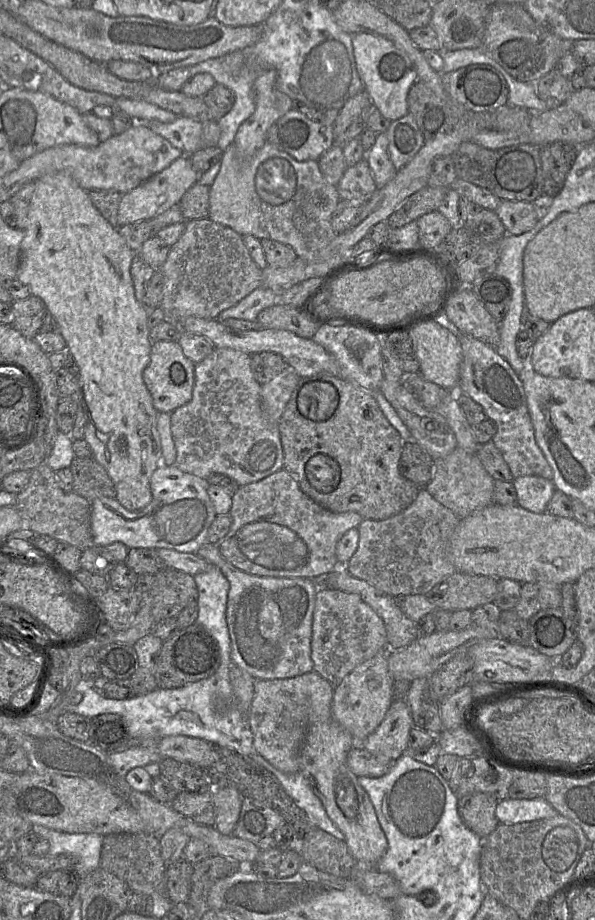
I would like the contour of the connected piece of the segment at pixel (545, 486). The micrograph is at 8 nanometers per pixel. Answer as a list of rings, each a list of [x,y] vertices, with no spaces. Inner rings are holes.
[[[534,475],[514,478],[512,484],[517,493],[516,504],[533,513],[546,512],[556,490],[553,481]]]

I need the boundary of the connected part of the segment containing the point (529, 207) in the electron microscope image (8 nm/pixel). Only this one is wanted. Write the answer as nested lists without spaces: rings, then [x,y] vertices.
[[[502,200],[495,213],[509,235],[528,232],[538,222],[533,202]]]

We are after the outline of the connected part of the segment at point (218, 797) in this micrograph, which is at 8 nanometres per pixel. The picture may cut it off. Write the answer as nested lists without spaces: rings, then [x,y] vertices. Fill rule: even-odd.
[[[214,788],[215,828],[223,835],[232,835],[239,819],[244,796],[234,788]]]

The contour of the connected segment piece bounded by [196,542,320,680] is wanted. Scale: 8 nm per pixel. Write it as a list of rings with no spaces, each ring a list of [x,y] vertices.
[[[209,542],[196,553],[219,568],[229,582],[226,622],[231,640],[231,662],[256,680],[294,678],[312,672],[312,621],[320,588],[315,580],[246,573],[226,561],[217,544]]]

